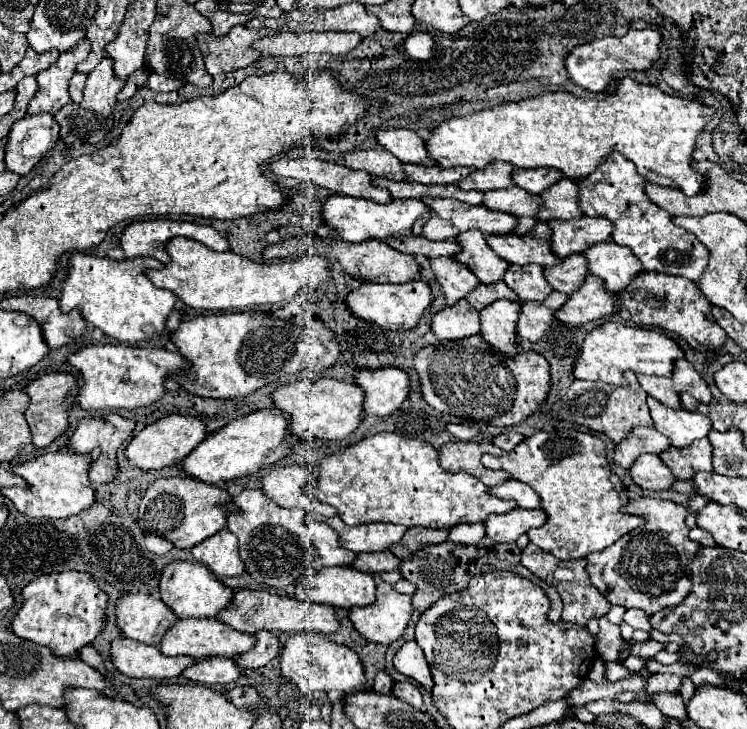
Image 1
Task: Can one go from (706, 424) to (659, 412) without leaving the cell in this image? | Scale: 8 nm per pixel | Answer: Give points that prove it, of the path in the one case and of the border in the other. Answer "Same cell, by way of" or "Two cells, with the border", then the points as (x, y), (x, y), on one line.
Same cell, by way of (695, 432), (671, 428)

